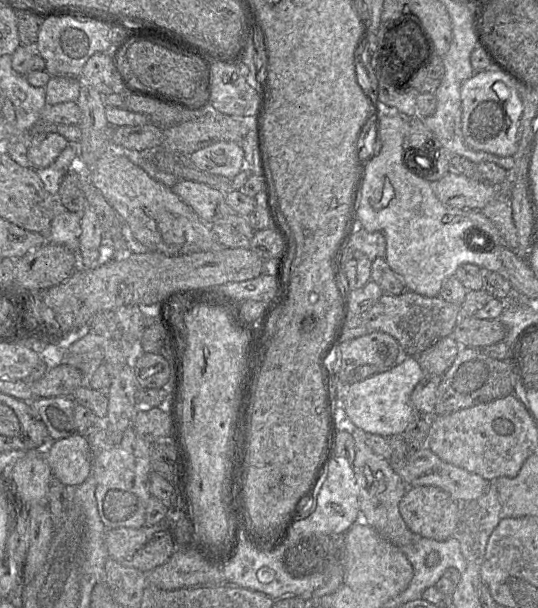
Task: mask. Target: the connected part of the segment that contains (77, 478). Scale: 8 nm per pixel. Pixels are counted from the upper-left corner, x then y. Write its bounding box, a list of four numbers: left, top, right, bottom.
[42,433,90,486]

